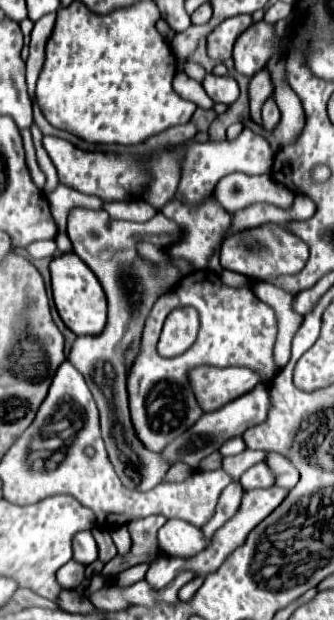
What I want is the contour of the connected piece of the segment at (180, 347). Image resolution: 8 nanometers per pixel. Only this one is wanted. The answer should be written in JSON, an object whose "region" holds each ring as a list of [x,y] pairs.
{"region":[[[192,308],[172,310],[164,322],[162,336],[158,342],[158,352],[164,358],[182,354],[194,344],[198,334],[198,314]]]}

